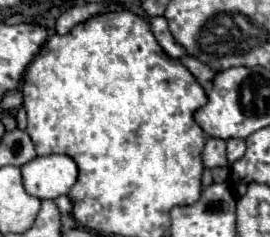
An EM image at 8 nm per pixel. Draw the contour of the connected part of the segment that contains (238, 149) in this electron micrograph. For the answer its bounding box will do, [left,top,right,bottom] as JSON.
[226,140,246,164]

